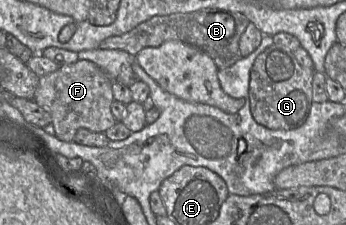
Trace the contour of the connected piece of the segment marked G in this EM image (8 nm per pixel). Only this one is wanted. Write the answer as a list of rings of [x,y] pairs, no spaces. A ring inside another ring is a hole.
[[[272,44],[260,53],[251,68],[249,80],[250,111],[253,119],[269,129],[294,129],[307,119],[312,97],[314,69],[301,66],[288,48]]]

